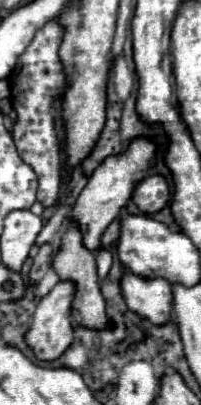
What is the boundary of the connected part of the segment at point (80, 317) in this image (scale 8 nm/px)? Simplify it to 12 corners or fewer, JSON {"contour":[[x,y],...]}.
{"contour":[[69,223],[53,269],[77,283],[73,321],[107,327],[95,255]]}

